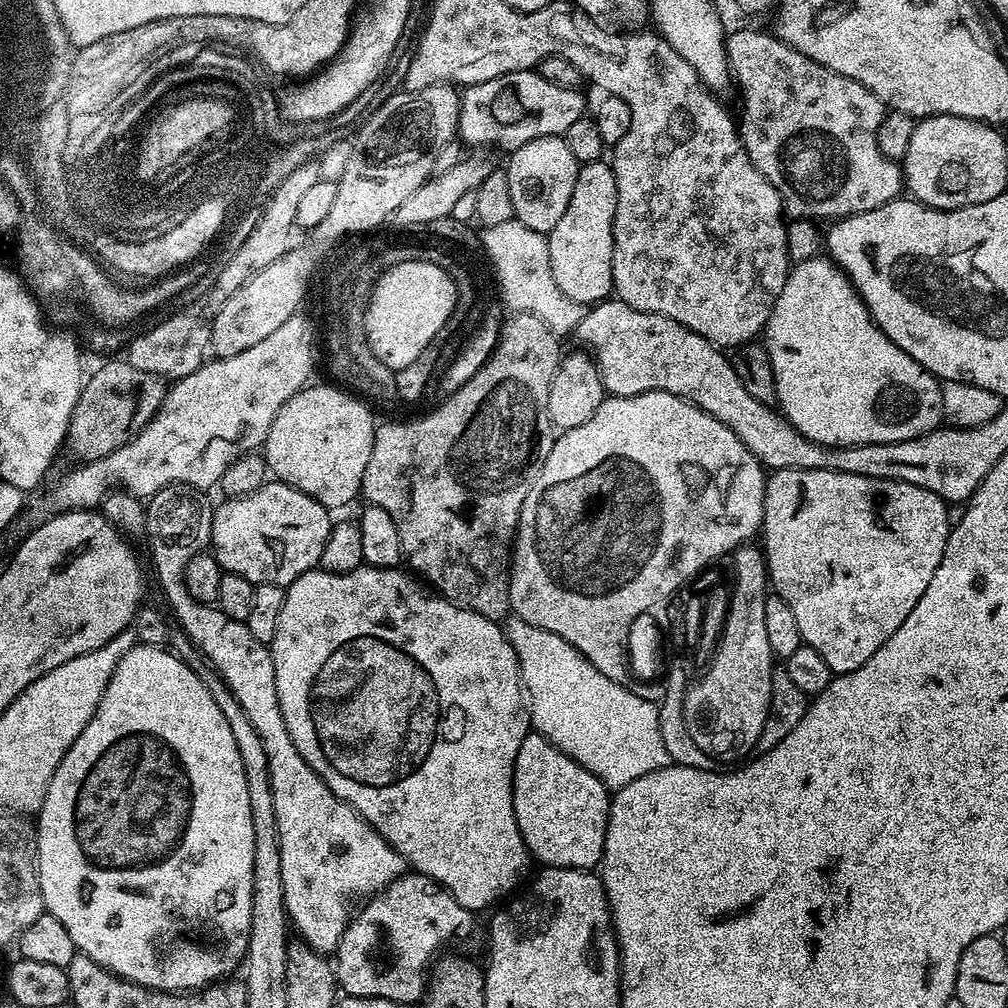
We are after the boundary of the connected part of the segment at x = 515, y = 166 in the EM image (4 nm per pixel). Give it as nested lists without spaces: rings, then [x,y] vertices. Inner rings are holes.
[[[543,136],[526,142],[507,157],[506,171],[510,182],[510,198],[514,202],[515,219],[521,220],[530,230],[550,233],[558,226],[570,194],[574,194],[574,182],[578,178],[581,163],[570,154],[563,136]]]

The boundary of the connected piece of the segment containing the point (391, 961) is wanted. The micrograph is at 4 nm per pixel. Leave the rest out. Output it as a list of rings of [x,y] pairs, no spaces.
[[[415,870],[405,871],[403,876],[400,876],[394,882],[387,884],[381,892],[376,893],[376,895],[371,897],[371,899],[369,899],[365,904],[368,905],[366,905],[361,912],[359,909],[359,911],[353,915],[352,919],[349,920],[348,926],[342,934],[342,938],[338,942],[338,946],[334,953],[334,967],[336,969],[336,982],[339,991],[343,993],[344,996],[382,998],[383,1000],[389,1000],[390,1002],[398,1002],[401,1006],[408,1006],[408,1004],[419,1005],[424,999],[424,994],[428,986],[430,969],[434,961],[437,959],[438,953],[441,951],[439,948],[442,947],[443,944],[450,943],[451,940],[464,940],[471,934],[472,920],[474,920],[473,913],[462,907],[441,884],[434,882],[429,876],[423,876],[421,872]]]

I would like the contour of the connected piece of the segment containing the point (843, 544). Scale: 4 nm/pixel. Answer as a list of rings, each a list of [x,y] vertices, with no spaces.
[[[797,468],[775,469],[766,479],[764,495],[764,523],[762,525],[762,551],[768,564],[768,579],[775,595],[780,596],[790,606],[794,618],[798,621],[798,630],[802,630],[804,643],[818,650],[822,658],[826,658],[826,666],[830,666],[833,674],[858,670],[866,658],[874,654],[906,622],[906,614],[918,606],[918,598],[926,594],[926,586],[930,586],[930,578],[934,578],[934,570],[938,570],[938,562],[942,562],[946,542],[950,531],[948,520],[949,505],[938,494],[930,490],[922,490],[922,486],[914,486],[910,482],[883,480],[882,478],[866,478],[862,474],[842,474],[834,470],[798,470]]]

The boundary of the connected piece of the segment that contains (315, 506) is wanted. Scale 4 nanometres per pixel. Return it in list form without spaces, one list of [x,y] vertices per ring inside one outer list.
[[[266,482],[258,490],[254,490],[250,494],[245,496],[234,496],[231,498],[221,499],[221,504],[218,503],[215,505],[213,514],[212,514],[212,543],[210,545],[210,551],[213,556],[216,557],[216,560],[220,564],[221,568],[225,572],[233,572],[238,574],[242,578],[246,578],[251,584],[279,584],[281,586],[287,586],[294,583],[296,579],[304,572],[311,572],[313,569],[319,565],[320,555],[322,550],[326,546],[326,538],[330,534],[334,520],[331,516],[329,509],[323,508],[317,500],[310,498],[306,494],[302,494],[297,488],[292,488],[288,484],[282,484],[279,482]]]

